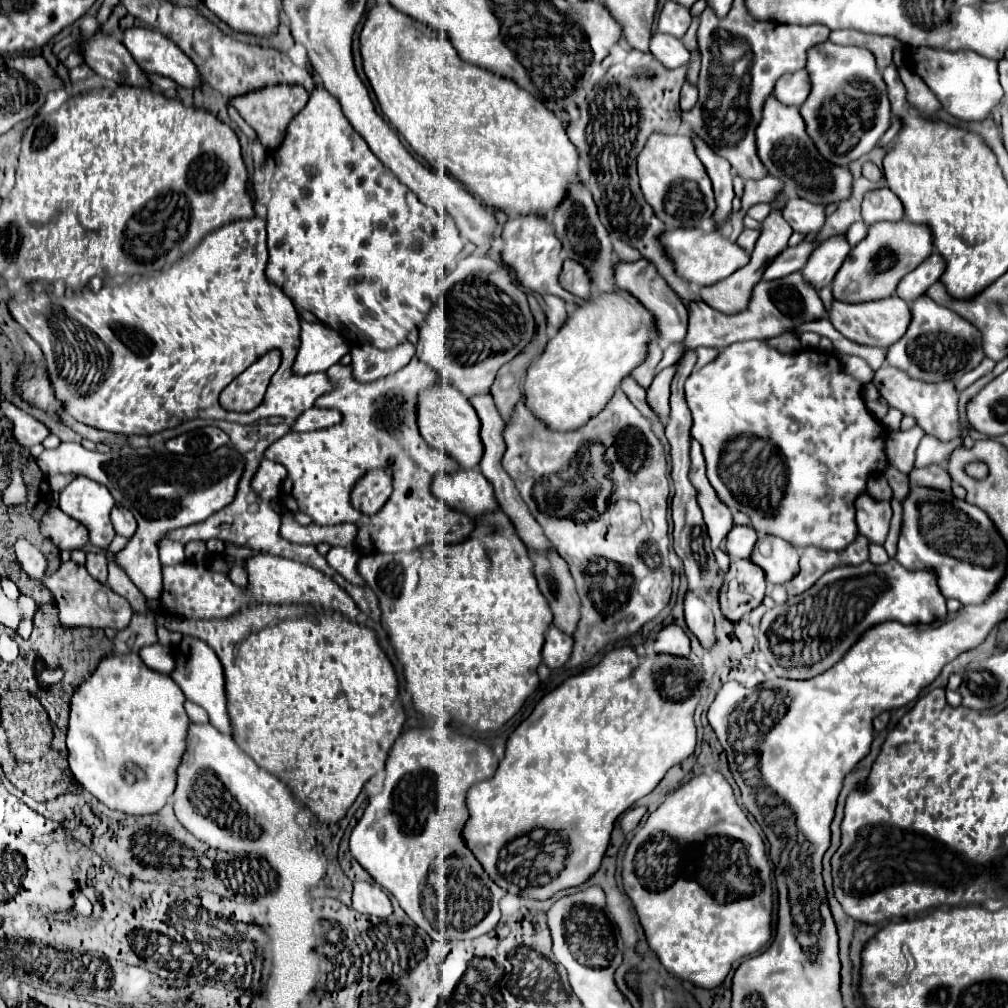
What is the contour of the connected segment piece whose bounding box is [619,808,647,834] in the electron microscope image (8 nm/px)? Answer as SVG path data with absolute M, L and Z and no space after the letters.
M631 808L631 810L627 810L627 812L623 814L621 822L619 822L621 832L623 832L623 834L629 834L629 832L639 824L639 820L643 818L643 814L645 814L645 812L647 812L645 808Z

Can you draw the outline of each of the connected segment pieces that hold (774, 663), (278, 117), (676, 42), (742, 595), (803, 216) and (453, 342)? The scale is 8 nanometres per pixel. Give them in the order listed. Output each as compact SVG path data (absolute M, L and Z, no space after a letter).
M889 560L887 564L875 566L871 562L863 562L859 566L841 566L827 574L823 574L807 592L799 596L789 596L789 600L783 606L775 606L773 610L767 610L763 616L761 628L759 628L759 648L767 656L767 662L771 664L773 672L779 678L791 678L791 680L809 680L825 670L829 670L833 664L837 664L843 654L847 652L847 646L855 644L857 638L869 628L885 620L897 620L901 624L931 624L937 620L943 620L947 616L945 596L939 590L937 576L931 570L905 570L895 560Z
M269 86L267 90L257 90L255 94L247 94L243 98L235 98L235 100L229 98L229 102L239 110L243 120L257 132L261 144L267 150L273 150L283 140L283 130L287 128L287 122L295 114L299 114L299 110L303 110L307 98L309 94L301 86Z
M653 32L651 42L649 42L649 50L667 68L681 66L689 60L689 50L683 46L683 42L675 36L663 34L663 32Z
M733 560L719 590L721 614L729 622L739 622L755 610L765 596L765 576L751 560Z
M789 198L783 216L791 224L793 232L799 234L807 234L807 232L817 234L825 222L823 206L815 206L803 198Z
M467 256L459 260L451 276L453 278L449 280L453 280L455 284L447 294L439 298L439 302L431 308L425 324L419 328L417 358L429 364L439 376L449 378L459 392L471 398L475 394L481 394L483 390L489 390L499 366L515 358L527 346L527 342L531 342L535 334L535 322L527 306L527 296L513 284L507 266L485 256Z

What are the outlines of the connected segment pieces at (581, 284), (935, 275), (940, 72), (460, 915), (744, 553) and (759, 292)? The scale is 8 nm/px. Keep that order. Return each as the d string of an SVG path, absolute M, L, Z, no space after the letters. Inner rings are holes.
M565 260L563 270L561 270L561 276L559 276L559 284L565 290L573 290L573 294L579 296L579 298L589 298L587 272L583 270L583 266L579 266L579 262Z
M933 252L927 256L915 270L911 270L905 278L901 278L897 286L897 296L903 298L905 302L913 302L915 298L923 296L923 292L939 280L939 276L945 270L945 260Z
M909 48L907 66L927 82L943 108L959 120L985 120L1001 102L1003 88L999 84L997 62L983 58L971 50L947 52L935 48Z
M447 724L403 732L389 752L383 788L369 798L369 806L353 830L355 840L349 840L355 860L375 878L377 884L387 888L397 898L405 914L431 936L441 932L447 940L477 938L493 930L501 918L499 900L505 890L489 878L463 838L463 828L469 820L465 804L467 790L473 784L491 778L497 764L499 760L485 744L459 734Z
M733 526L727 534L727 554L731 558L749 558L757 542L757 534L751 526Z
M797 270L793 274L787 274L783 278L777 278L777 280L759 280L753 286L749 306L743 312L737 312L733 316L719 314L713 308L709 308L705 302L691 300L689 302L689 328L687 328L687 336L685 336L683 344L669 346L663 352L663 358L657 364L657 370L673 366L673 362L679 360L679 354L683 354L683 350L687 350L687 348L713 346L713 348L723 350L723 348L727 348L733 342L753 340L753 338L755 340L765 340L765 338L779 336L783 332L793 332L803 322L819 320L819 318L825 318L823 304L821 304L819 296L817 296L817 290L809 282L805 282L801 270ZM777 304L781 304L781 308Z

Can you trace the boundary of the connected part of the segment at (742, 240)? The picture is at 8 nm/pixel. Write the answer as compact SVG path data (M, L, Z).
M743 228L743 232L739 234L739 238L737 238L737 244L747 252L747 254L751 254L751 250L753 250L753 246L755 246L755 238L759 236L759 230L749 230L749 228Z

